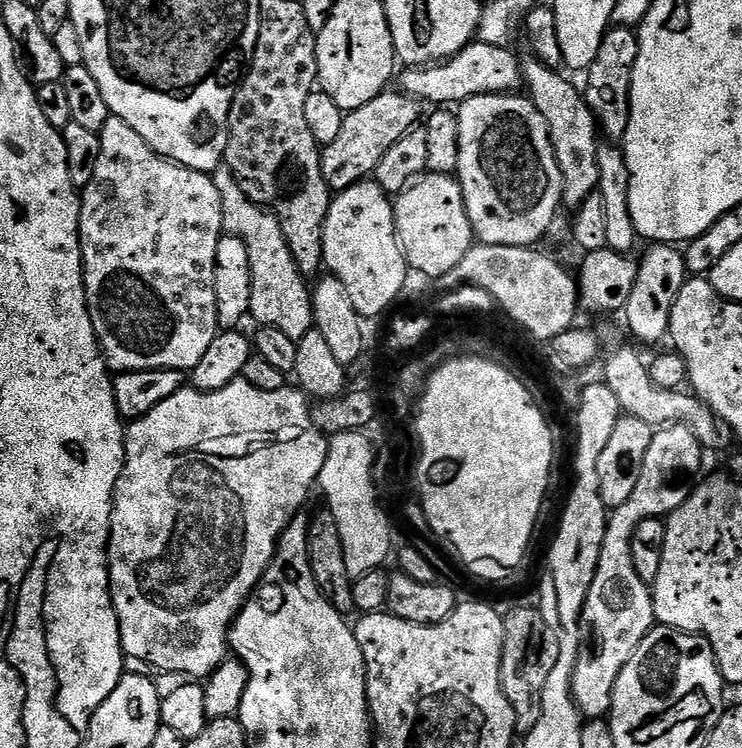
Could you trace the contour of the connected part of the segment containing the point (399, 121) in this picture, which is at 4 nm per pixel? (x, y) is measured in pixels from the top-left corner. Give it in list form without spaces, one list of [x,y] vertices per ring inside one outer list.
[[[385,90],[378,98],[366,102],[366,106],[358,106],[358,110],[347,113],[338,138],[323,145],[320,165],[329,188],[343,190],[371,177],[378,162],[382,162],[382,154],[386,154],[386,150],[390,150],[390,146],[394,146],[398,138],[402,138],[409,130],[417,127],[421,119],[421,105],[412,97],[405,96],[403,91],[392,91]]]

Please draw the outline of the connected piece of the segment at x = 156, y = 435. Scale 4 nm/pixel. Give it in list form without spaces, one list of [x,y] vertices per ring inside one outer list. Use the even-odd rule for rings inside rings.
[[[242,378],[213,392],[199,392],[185,386],[166,398],[166,402],[158,402],[150,414],[127,425],[124,469],[112,495],[112,532],[108,536],[108,583],[112,585],[112,605],[120,623],[120,644],[124,647],[125,657],[132,659],[133,656],[157,672],[181,672],[189,678],[208,677],[226,659],[232,622],[270,566],[284,527],[292,517],[301,513],[303,508],[300,507],[317,487],[319,474],[326,463],[328,444],[329,437],[311,422],[310,400],[303,391],[292,386],[269,392],[254,390],[254,386]]]

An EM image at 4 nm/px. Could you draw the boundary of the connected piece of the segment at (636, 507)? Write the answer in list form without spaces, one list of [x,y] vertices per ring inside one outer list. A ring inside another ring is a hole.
[[[669,424],[653,431],[650,450],[646,450],[646,462],[642,462],[642,478],[638,478],[638,486],[634,494],[630,494],[628,501],[615,509],[614,519],[604,532],[602,550],[598,558],[598,570],[590,586],[588,600],[584,603],[582,620],[586,625],[586,651],[577,660],[576,675],[572,678],[572,687],[576,702],[580,705],[581,717],[604,718],[611,713],[614,682],[618,682],[618,674],[622,674],[622,666],[630,662],[634,650],[638,650],[646,634],[651,632],[657,623],[649,585],[644,584],[642,578],[638,578],[638,570],[634,570],[634,558],[630,554],[632,530],[640,521],[649,519],[653,514],[667,513],[673,506],[679,506],[688,501],[688,493],[692,491],[693,481],[697,479],[695,476],[700,472],[700,455],[702,455],[702,449],[698,438],[685,424]]]

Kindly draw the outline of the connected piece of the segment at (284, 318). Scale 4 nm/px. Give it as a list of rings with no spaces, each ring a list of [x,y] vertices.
[[[227,166],[216,169],[214,179],[218,186],[218,194],[222,198],[222,214],[224,215],[224,232],[229,236],[242,238],[246,242],[246,254],[250,254],[250,274],[252,275],[252,297],[250,298],[251,319],[257,325],[274,330],[282,330],[289,338],[297,342],[307,332],[313,331],[312,297],[305,277],[301,276],[298,266],[294,266],[294,258],[288,249],[286,238],[282,234],[282,226],[267,208],[255,204],[238,186],[232,172]]]

